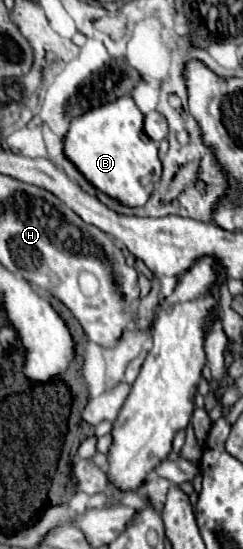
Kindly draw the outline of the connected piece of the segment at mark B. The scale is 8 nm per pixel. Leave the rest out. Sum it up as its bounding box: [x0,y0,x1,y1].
[64,96,162,206]

